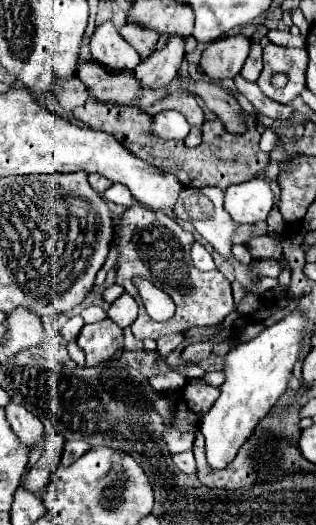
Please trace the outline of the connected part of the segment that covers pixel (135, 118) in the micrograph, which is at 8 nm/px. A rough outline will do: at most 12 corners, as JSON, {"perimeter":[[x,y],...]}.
{"perimeter":[[88,100],[74,116],[112,134],[184,186],[242,184],[264,174],[256,118],[244,134],[216,118],[188,148],[152,134],[152,116]]}

